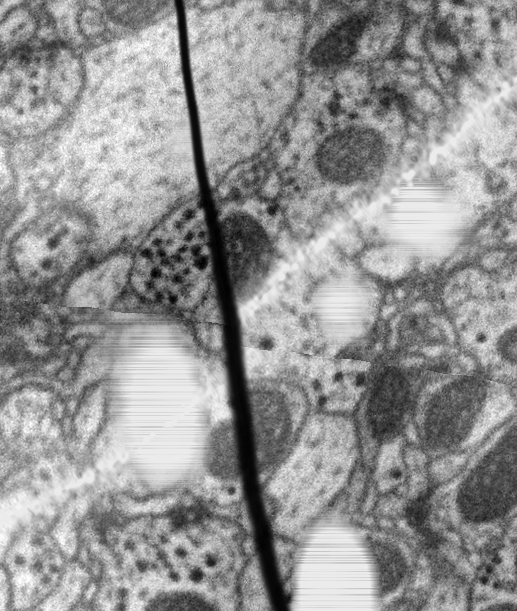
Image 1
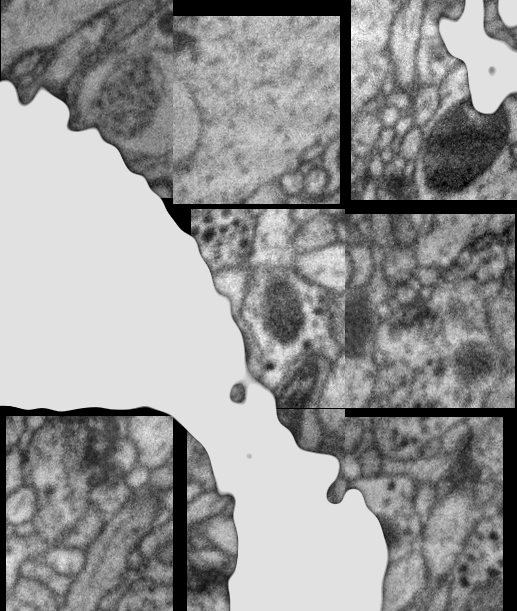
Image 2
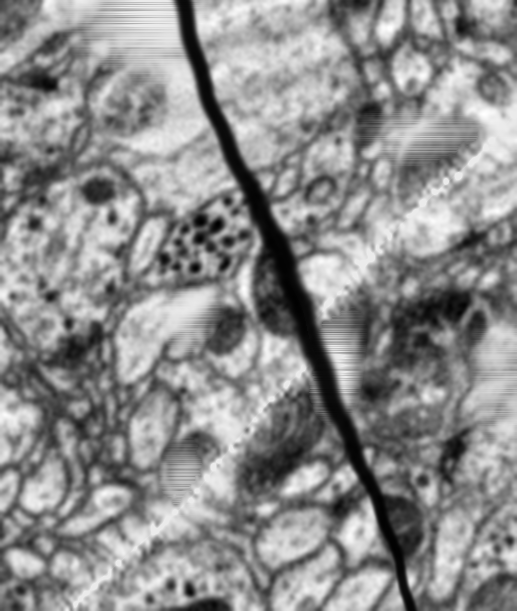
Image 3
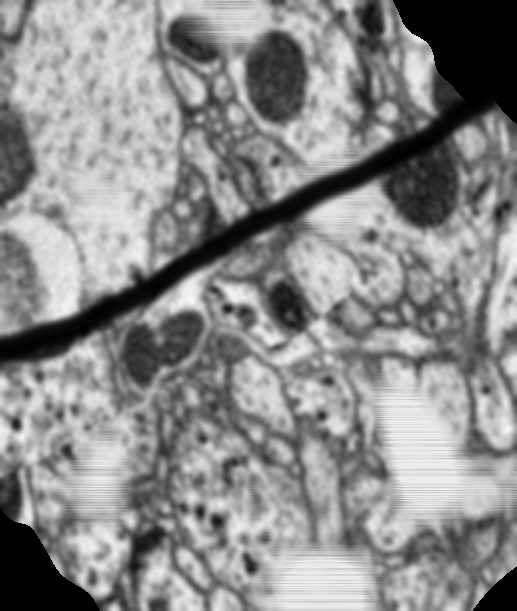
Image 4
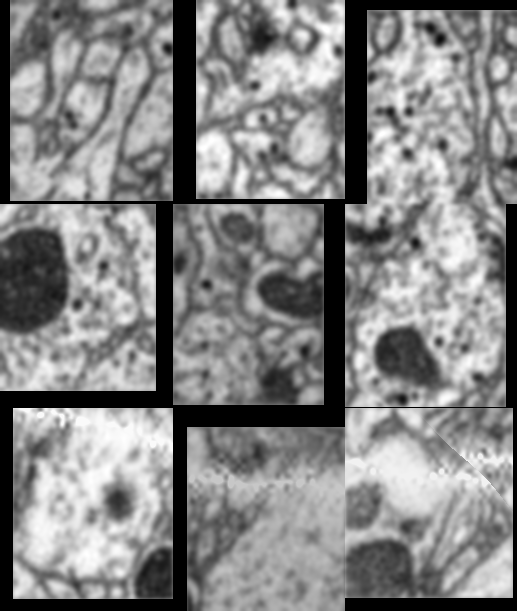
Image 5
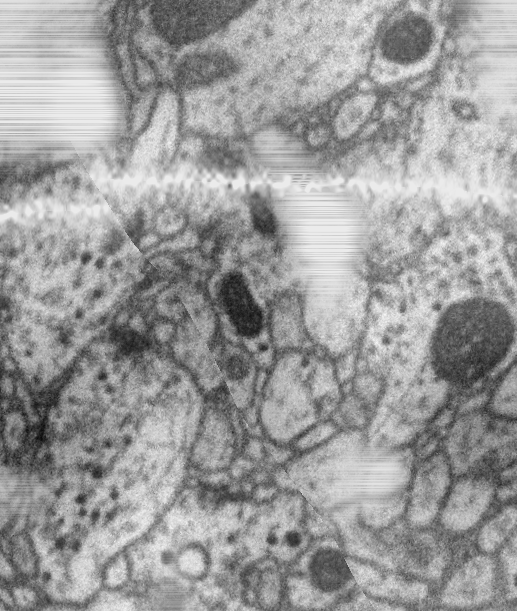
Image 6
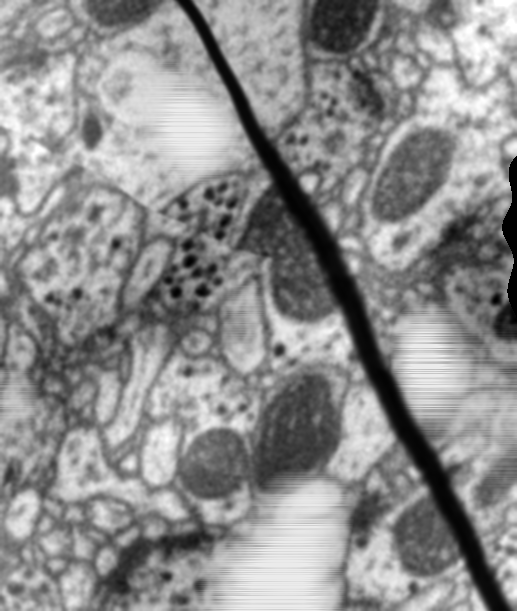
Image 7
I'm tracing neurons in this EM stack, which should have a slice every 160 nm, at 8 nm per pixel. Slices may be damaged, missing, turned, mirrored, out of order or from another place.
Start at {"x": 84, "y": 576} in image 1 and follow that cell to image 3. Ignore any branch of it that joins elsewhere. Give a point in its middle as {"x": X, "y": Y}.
{"x": 66, "y": 567}

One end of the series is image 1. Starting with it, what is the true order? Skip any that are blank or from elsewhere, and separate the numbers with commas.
1, 7, 3, 2, 4, 5, 6

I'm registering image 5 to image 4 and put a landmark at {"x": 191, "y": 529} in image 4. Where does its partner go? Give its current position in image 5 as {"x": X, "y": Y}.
{"x": 467, "y": 149}

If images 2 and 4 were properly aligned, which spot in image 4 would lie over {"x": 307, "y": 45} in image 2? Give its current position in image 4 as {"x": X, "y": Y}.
{"x": 93, "y": 104}

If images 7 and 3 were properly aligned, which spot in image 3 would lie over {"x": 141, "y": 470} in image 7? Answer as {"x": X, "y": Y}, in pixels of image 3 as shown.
{"x": 126, "y": 469}

